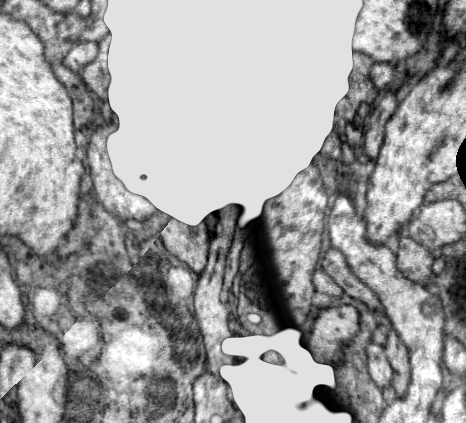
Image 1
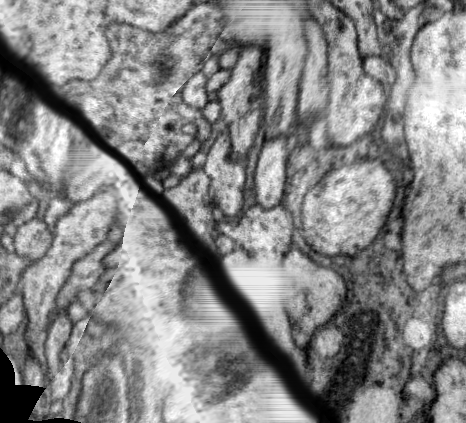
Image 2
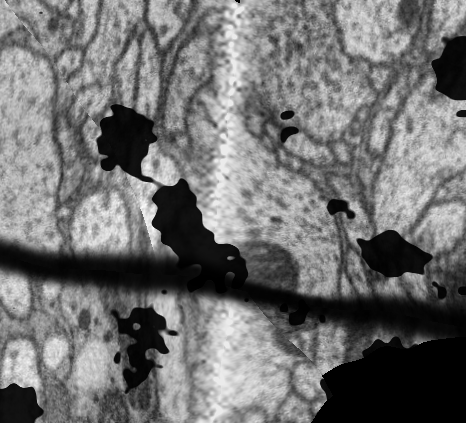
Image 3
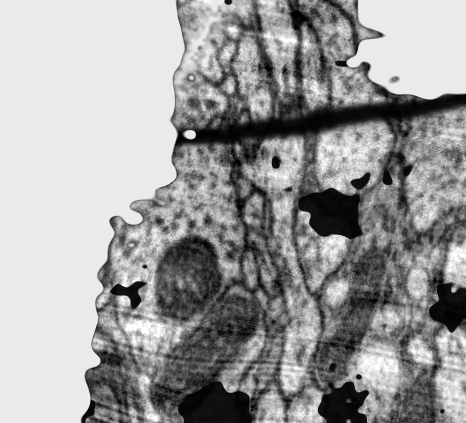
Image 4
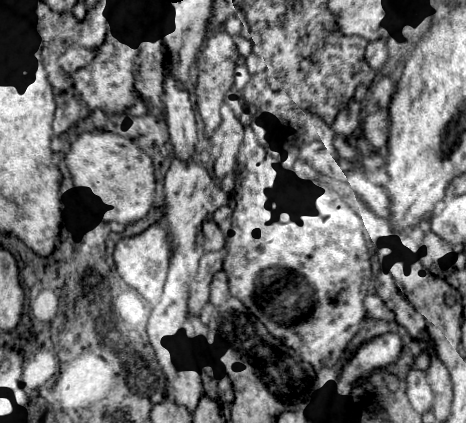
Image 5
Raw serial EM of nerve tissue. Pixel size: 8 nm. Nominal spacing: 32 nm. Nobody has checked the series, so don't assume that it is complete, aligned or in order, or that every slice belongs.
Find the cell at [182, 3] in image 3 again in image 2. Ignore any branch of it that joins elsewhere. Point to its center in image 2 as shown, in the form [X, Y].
[286, 56]

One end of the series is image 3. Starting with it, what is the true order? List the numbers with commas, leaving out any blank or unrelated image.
3, 1, 5, 4, 2

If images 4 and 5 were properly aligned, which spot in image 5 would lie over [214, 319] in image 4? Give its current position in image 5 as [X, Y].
[255, 327]

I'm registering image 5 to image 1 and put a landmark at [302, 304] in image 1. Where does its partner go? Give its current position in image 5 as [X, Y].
[348, 328]

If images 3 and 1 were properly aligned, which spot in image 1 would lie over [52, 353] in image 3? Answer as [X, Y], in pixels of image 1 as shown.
[75, 342]

